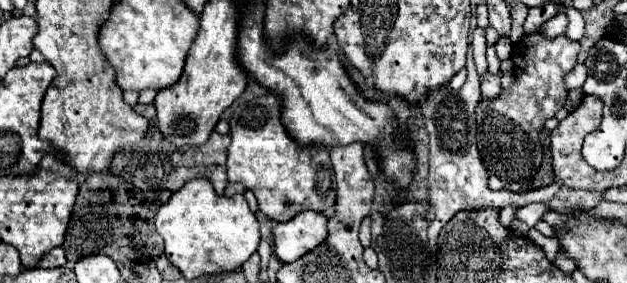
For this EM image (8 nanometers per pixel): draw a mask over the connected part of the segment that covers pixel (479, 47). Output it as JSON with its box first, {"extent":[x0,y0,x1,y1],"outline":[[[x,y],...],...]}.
{"extent":[471,26,487,76],"outline":[[[477,26],[477,28],[473,30],[471,46],[473,46],[473,56],[475,56],[477,72],[479,72],[479,76],[483,76],[485,70],[487,70],[487,60],[485,60],[485,30],[483,30],[483,28]]]}

